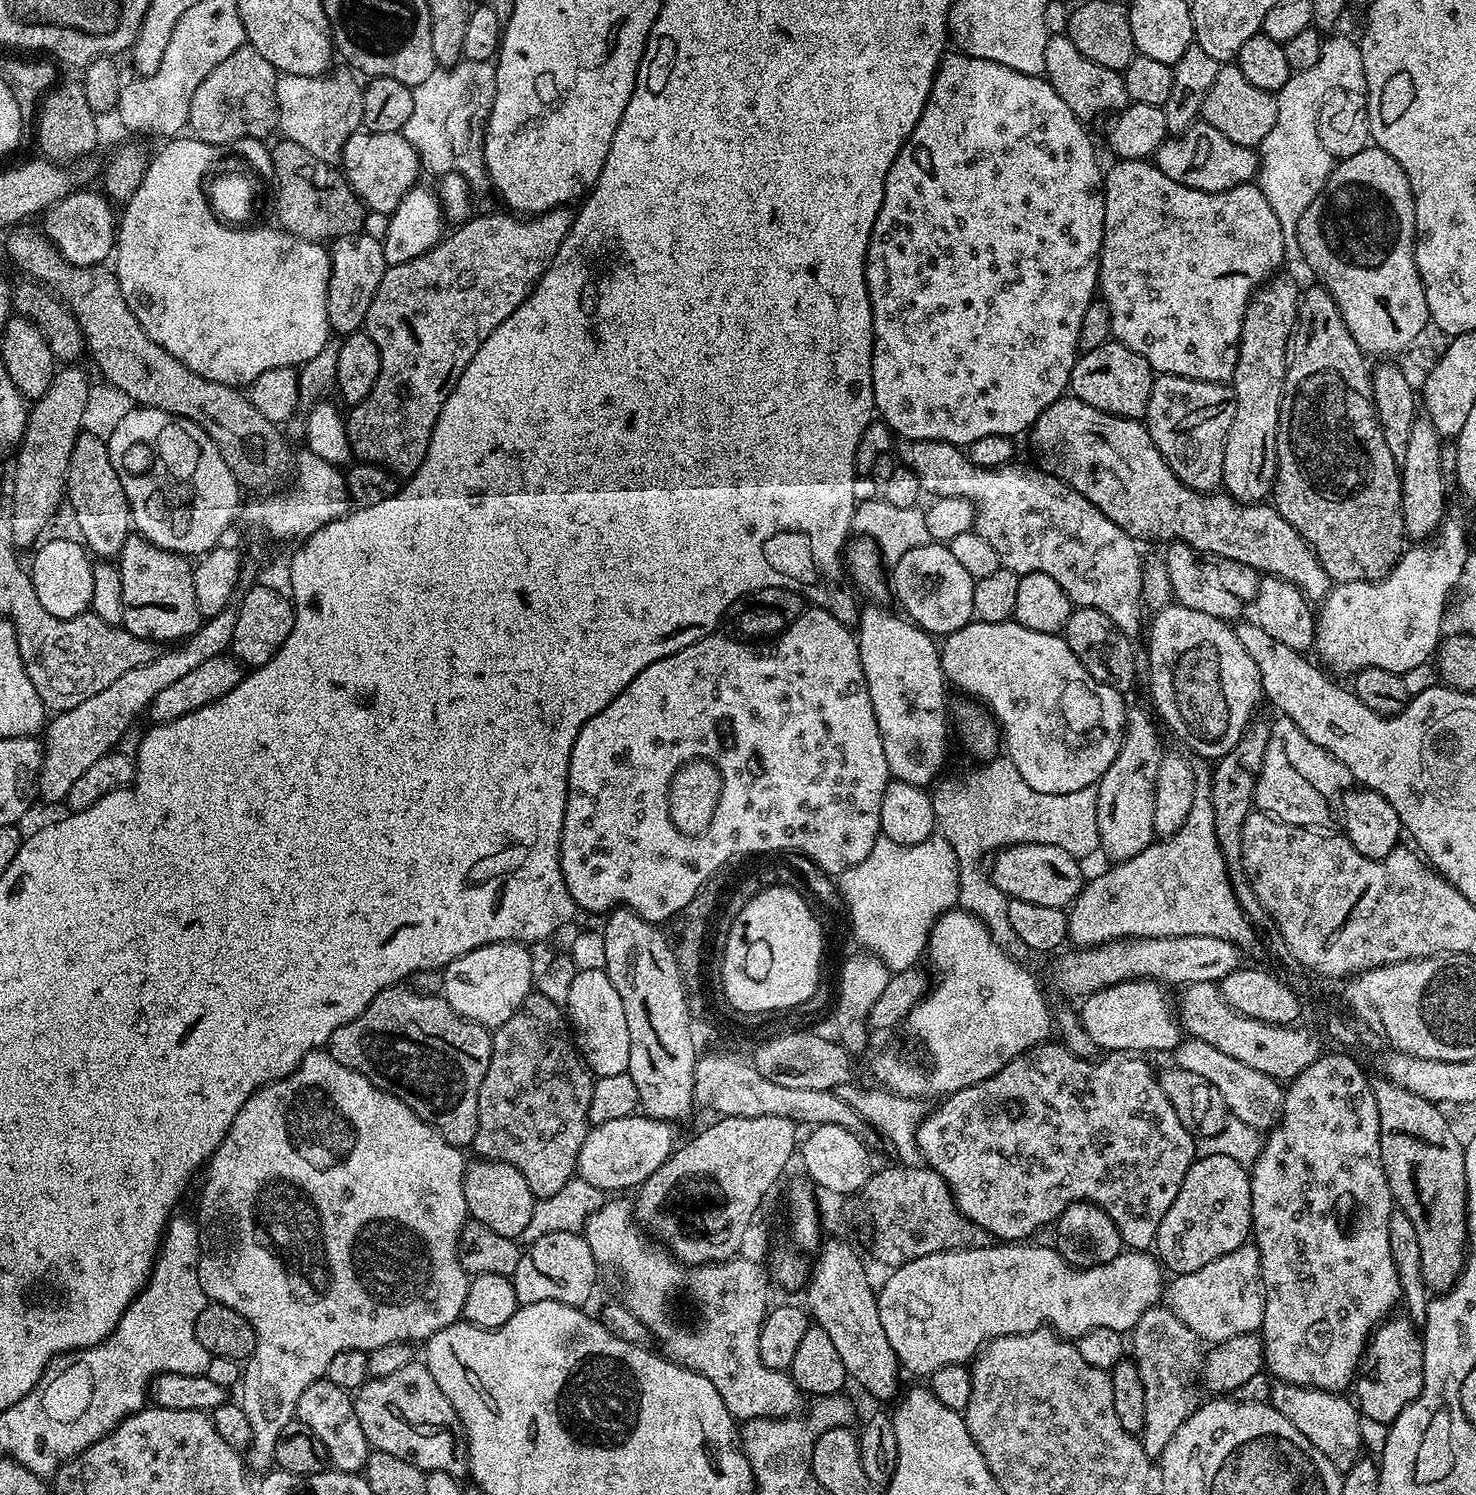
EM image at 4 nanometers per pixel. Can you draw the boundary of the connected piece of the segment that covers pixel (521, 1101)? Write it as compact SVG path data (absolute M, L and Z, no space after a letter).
M535 990L528 993L527 998L522 1002L522 1006L518 1006L514 1010L514 1014L510 1014L510 1018L506 1018L506 1022L502 1022L502 1026L492 1032L492 1053L490 1054L490 1066L486 1070L486 1078L482 1078L482 1086L478 1090L478 1130L474 1134L472 1143L470 1145L471 1151L476 1151L475 1155L482 1160L497 1160L498 1162L506 1162L510 1166L517 1168L522 1174L522 1178L526 1178L526 1186L530 1186L532 1195L537 1198L543 1198L545 1196L550 1196L558 1193L558 1190L561 1190L566 1186L568 1180L573 1179L574 1173L576 1172L576 1159L578 1154L582 1150L582 1142L586 1142L586 1134L589 1130L588 1122L588 1111L590 1110L590 1094L592 1093L592 1085L594 1083L594 1076L592 1072L589 1071L588 1065L584 1063L581 1059L581 1055L573 1041L573 1033L570 1031L569 1021L566 1019L566 1012L561 1005L550 1002L550 998L546 998L542 993Z

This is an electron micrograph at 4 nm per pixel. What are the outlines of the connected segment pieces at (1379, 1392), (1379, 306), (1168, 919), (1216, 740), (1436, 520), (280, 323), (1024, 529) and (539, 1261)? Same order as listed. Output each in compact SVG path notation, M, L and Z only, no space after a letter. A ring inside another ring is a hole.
M1407 1315L1389 1318L1372 1333L1366 1349L1367 1359L1372 1359L1372 1372L1361 1371L1354 1381L1356 1388L1355 1403L1365 1421L1391 1425L1393 1420L1418 1398L1422 1390L1422 1362L1424 1361L1424 1341L1417 1325Z
M1367 146L1360 153L1354 154L1353 157L1341 159L1333 167L1332 173L1324 179L1322 190L1316 195L1314 202L1310 202L1310 206L1306 206L1306 214L1302 214L1302 219L1298 222L1298 234L1296 237L1298 238L1298 246L1310 266L1313 277L1334 298L1334 302L1342 314L1342 322L1346 322L1346 326L1350 330L1354 342L1358 342L1361 352L1369 357L1396 358L1399 352L1406 351L1423 334L1424 327L1429 327L1426 290L1422 286L1422 278L1418 274L1418 266L1416 265L1416 211L1414 210L1414 198L1410 190L1410 182L1402 170L1402 166L1398 166L1398 162L1394 162L1394 158L1390 158L1390 154L1386 154L1378 147Z
M1204 762L1197 763L1196 789L1194 803L1190 805L1190 814L1182 822L1182 830L1173 836L1157 839L1152 847L1134 854L1134 858L1121 860L1109 872L1096 876L1085 883L1078 898L1067 909L1068 940L1077 949L1096 948L1099 944L1110 944L1113 940L1137 940L1138 938L1174 938L1203 934L1206 938L1222 938L1231 944L1239 944L1248 950L1252 943L1257 943L1258 933L1253 928L1238 899L1234 896L1227 880L1226 863L1218 846L1214 828L1214 807L1211 806L1212 772Z
M1175 602L1166 605L1151 617L1152 634L1148 638L1148 675L1146 683L1152 691L1155 715L1168 723L1168 728L1184 744L1189 744L1200 758L1216 762L1234 749L1242 738L1245 728L1253 719L1256 703L1261 703L1260 675L1258 666L1250 654L1238 642L1235 631L1225 621L1210 618L1202 610L1190 610Z
M1427 414L1417 415L1410 430L1410 443L1406 446L1406 458L1399 461L1400 509L1404 512L1404 530L1413 541L1424 542L1444 523L1444 499L1450 492L1442 484L1441 449L1442 437Z
M184 134L179 138L169 139L160 148L157 156L153 155L148 161L148 169L134 194L123 205L124 213L118 216L118 231L116 234L116 247L114 249L114 273L121 286L122 296L127 306L138 318L142 329L162 346L163 350L169 351L174 358L178 358L194 374L210 382L218 382L228 387L239 390L247 389L258 378L258 374L266 374L266 370L275 368L291 368L301 366L312 360L316 354L321 353L322 346L330 335L327 318L327 284L331 274L331 257L323 243L314 240L303 240L297 236L273 228L250 228L251 226L229 226L221 222L212 211L206 195L206 178L204 180L204 167L215 158L217 149L211 144Z
M904 440L901 445L899 463L913 472L921 489L927 495L929 492L929 497L961 496L976 507L974 530L994 546L1003 567L1014 570L1021 577L1035 572L1050 574L1076 608L1102 610L1102 614L1106 614L1106 618L1110 618L1110 622L1114 622L1114 626L1118 626L1129 640L1139 641L1140 627L1146 624L1146 608L1142 603L1144 560L1136 549L1137 541L1133 536L1110 522L1094 502L1039 467L1028 469L1013 462L1001 468L983 468L970 462L963 447L937 440Z
M580 1232L547 1233L521 1251L518 1270L511 1276L517 1305L534 1302L562 1302L587 1305L596 1288L598 1265Z

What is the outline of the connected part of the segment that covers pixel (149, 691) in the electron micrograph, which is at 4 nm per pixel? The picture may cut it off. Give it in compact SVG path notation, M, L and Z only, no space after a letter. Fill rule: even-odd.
M224 608L218 615L205 619L200 629L188 637L183 646L173 647L176 648L173 652L161 651L146 666L126 670L122 678L110 682L110 686L106 686L106 690L102 690L94 698L86 698L86 702L78 702L78 706L70 710L55 713L47 721L46 731L42 736L44 761L38 781L39 799L41 796L44 800L67 801L70 786L78 782L80 775L86 771L86 766L94 766L98 758L119 745L116 743L119 742L120 735L131 726L132 719L139 712L141 715L147 709L158 690L166 690L166 686L178 682L178 678L194 670L194 666L206 662L206 658L223 656L231 649L235 621L236 608Z

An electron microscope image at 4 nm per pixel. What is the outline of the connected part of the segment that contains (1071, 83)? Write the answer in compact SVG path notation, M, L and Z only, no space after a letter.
M1067 34L1049 35L1044 76L1052 83L1054 90L1058 90L1062 102L1066 102L1073 114L1085 122L1091 122L1095 116L1115 114L1130 103L1123 75L1106 66L1098 66L1098 62L1090 62L1090 58L1086 58L1086 54L1082 54L1082 50L1070 42Z

